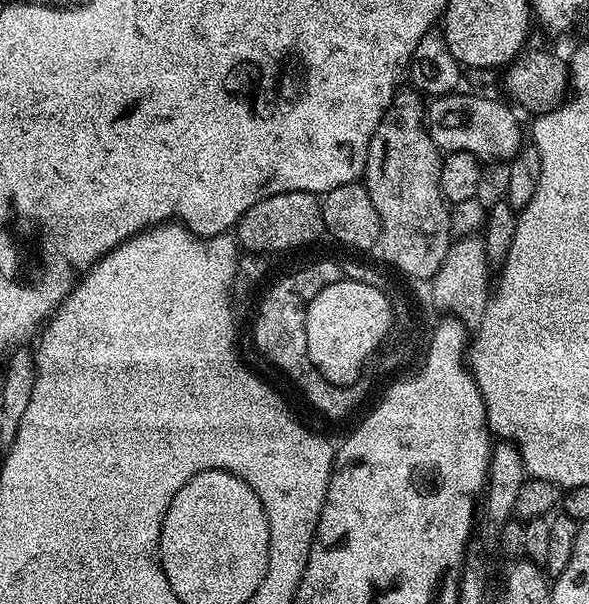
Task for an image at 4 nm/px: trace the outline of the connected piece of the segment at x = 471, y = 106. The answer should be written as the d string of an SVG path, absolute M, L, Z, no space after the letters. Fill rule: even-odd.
M452 93L438 96L433 105L426 108L426 129L443 153L464 151L475 155L480 161L504 159L510 161L520 154L523 131L519 119L503 103L486 99L483 95ZM520 146L520 147L519 147Z

